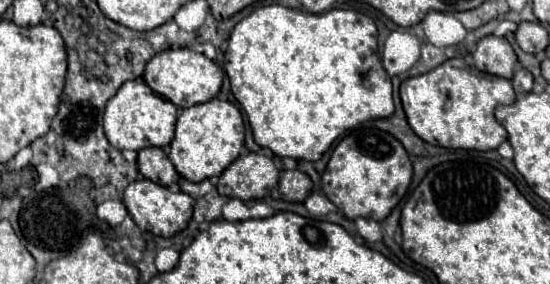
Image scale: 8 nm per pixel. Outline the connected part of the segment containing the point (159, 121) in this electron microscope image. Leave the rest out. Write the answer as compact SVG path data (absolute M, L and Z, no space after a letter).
M143 79L125 82L105 106L105 136L117 150L143 150L149 146L167 146L175 134L177 108L155 94Z

